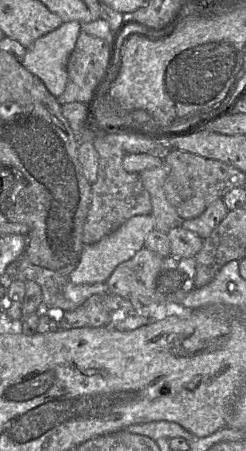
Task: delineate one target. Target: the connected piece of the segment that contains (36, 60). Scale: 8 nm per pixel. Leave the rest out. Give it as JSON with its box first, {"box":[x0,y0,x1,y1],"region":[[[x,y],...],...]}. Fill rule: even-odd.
{"box":[21,22,80,98],"region":[[[63,22],[26,47],[27,51],[21,59],[22,65],[36,75],[56,98],[65,91],[68,80],[67,61],[80,32],[80,22]]]}

